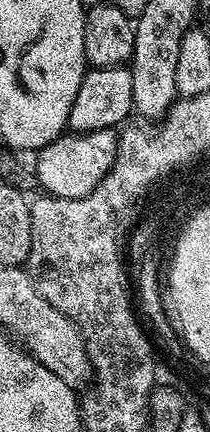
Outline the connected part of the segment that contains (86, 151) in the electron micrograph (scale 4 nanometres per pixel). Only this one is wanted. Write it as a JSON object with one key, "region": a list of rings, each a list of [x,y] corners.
{"region":[[[111,127],[86,131],[83,133],[65,133],[50,145],[35,152],[35,182],[44,186],[43,190],[55,199],[77,199],[86,197],[114,165],[118,147],[117,132]]]}

